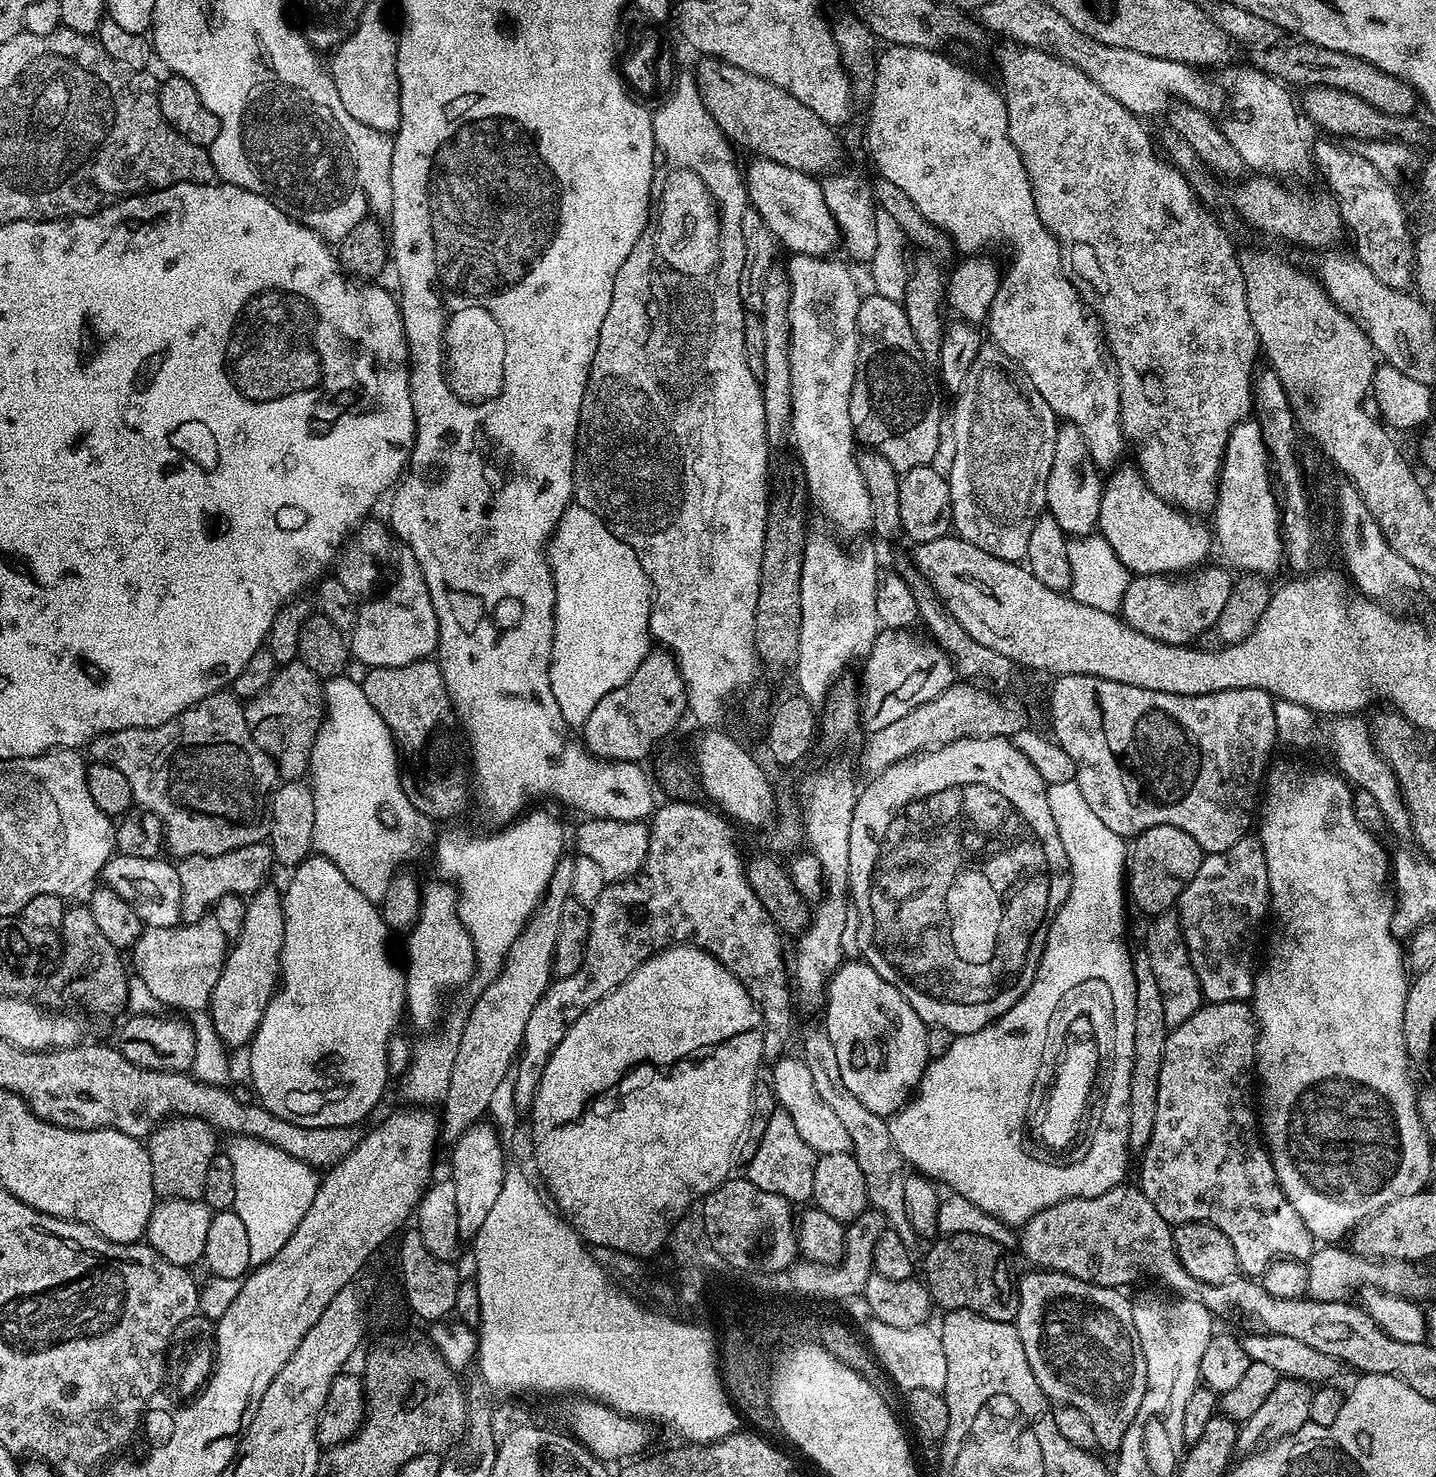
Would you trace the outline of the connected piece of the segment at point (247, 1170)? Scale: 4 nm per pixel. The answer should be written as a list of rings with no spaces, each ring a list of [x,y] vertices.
[[[239,1134],[229,1140],[232,1141],[226,1155],[234,1170],[234,1210],[246,1225],[246,1234],[250,1234],[250,1262],[252,1268],[257,1268],[290,1242],[294,1230],[298,1230],[298,1222],[306,1218],[306,1210],[310,1210],[310,1202],[314,1202],[318,1172],[286,1154],[286,1150],[278,1150],[278,1146]]]

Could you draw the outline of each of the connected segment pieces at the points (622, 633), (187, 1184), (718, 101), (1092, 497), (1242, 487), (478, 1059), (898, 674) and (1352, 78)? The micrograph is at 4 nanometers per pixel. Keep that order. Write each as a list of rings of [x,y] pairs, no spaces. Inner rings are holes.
[[[575,502],[568,505],[568,508],[562,514],[562,518],[556,524],[556,531],[552,533],[547,549],[548,560],[552,564],[554,590],[556,591],[552,665],[548,671],[550,674],[550,686],[554,690],[554,698],[558,702],[558,710],[562,710],[562,718],[566,718],[566,722],[569,726],[583,726],[586,722],[586,718],[590,718],[590,710],[594,710],[594,706],[598,706],[598,702],[602,702],[602,698],[606,698],[606,694],[610,694],[610,690],[618,690],[621,688],[630,678],[630,674],[634,674],[634,670],[638,670],[640,663],[648,656],[650,651],[648,623],[650,622],[650,614],[652,613],[652,583],[646,574],[646,570],[642,570],[642,562],[638,562],[634,550],[630,550],[630,546],[626,546],[626,542],[622,542],[618,539],[617,536],[604,525],[604,522],[598,518],[598,514],[586,510],[581,504]]]
[[[174,1116],[164,1121],[151,1136],[146,1147],[157,1197],[173,1200],[198,1200],[203,1197],[206,1174],[218,1155],[217,1133],[208,1121],[197,1116]]]
[[[704,58],[701,61],[694,68],[694,75],[700,85],[704,105],[733,145],[740,147],[741,144],[756,152],[752,154],[757,157],[782,162],[782,166],[809,174],[827,173],[832,170],[827,168],[839,162],[837,129],[822,122],[810,106],[802,106],[794,94],[782,90],[782,86],[774,86],[774,82],[766,82],[766,78],[758,78],[758,74],[750,74],[750,70],[730,66],[724,60]]]
[[[1067,422],[1061,423],[1057,430],[1057,442],[1054,447],[1054,462],[1050,466],[1050,478],[1046,482],[1046,505],[1047,515],[1054,518],[1054,522],[1058,522],[1058,526],[1062,526],[1065,536],[1069,538],[1079,538],[1082,536],[1093,535],[1097,531],[1100,523],[1100,503],[1102,502],[1102,494],[1104,493],[1104,484],[1102,476],[1098,471],[1092,456],[1088,453],[1088,447],[1084,441],[1084,436],[1078,429]]]
[[[1249,418],[1242,420],[1240,423],[1235,424],[1232,428],[1230,438],[1226,442],[1226,450],[1224,451],[1224,461],[1220,467],[1220,483],[1216,490],[1216,507],[1214,509],[1214,517],[1216,516],[1216,528],[1214,527],[1214,540],[1224,551],[1224,556],[1229,560],[1227,563],[1231,565],[1233,569],[1241,568],[1239,571],[1244,574],[1259,574],[1265,578],[1271,577],[1271,572],[1276,572],[1285,563],[1286,557],[1284,554],[1284,537],[1282,535],[1282,525],[1280,523],[1280,513],[1282,511],[1281,505],[1278,503],[1278,492],[1274,487],[1274,472],[1270,467],[1270,457],[1268,454],[1268,447],[1266,442],[1262,438],[1262,430],[1260,429],[1260,423],[1255,418]]]
[[[561,858],[558,866],[554,866],[548,889],[544,891],[540,904],[526,922],[522,934],[518,934],[514,946],[510,946],[503,968],[495,978],[483,985],[484,993],[469,1012],[464,1029],[458,1032],[448,1095],[442,1101],[444,1116],[442,1112],[442,1119],[439,1121],[440,1140],[448,1146],[452,1146],[472,1124],[485,1117],[494,1090],[502,1084],[506,1069],[517,1061],[524,1043],[530,1010],[534,1010],[534,1002],[542,998],[554,979],[554,938],[558,938],[562,905],[572,899],[572,863],[571,859]]]
[[[882,630],[876,636],[874,646],[869,650],[868,655],[863,657],[864,684],[862,680],[862,691],[860,692],[860,724],[865,733],[874,730],[882,730],[882,726],[890,726],[902,718],[914,706],[922,702],[930,702],[942,690],[946,690],[957,679],[957,672],[952,665],[951,658],[935,642],[923,644],[920,640],[912,640],[913,633],[908,630]]]
[[[1279,42],[1272,48],[1263,49],[1259,53],[1259,67],[1276,77],[1277,80],[1283,80],[1289,86],[1300,84],[1299,86],[1310,88],[1346,90],[1346,94],[1354,94],[1362,98],[1362,102],[1370,102],[1370,106],[1382,110],[1382,114],[1411,116],[1417,111],[1415,109],[1416,104],[1418,108],[1416,91],[1394,74],[1386,74],[1370,62],[1362,58],[1354,58],[1350,54],[1342,54],[1338,50],[1330,50],[1307,42],[1292,43],[1296,44]]]

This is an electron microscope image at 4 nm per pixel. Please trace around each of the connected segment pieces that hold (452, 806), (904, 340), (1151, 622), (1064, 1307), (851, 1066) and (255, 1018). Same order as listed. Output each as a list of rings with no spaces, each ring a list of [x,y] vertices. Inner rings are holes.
[[[429,658],[410,662],[406,666],[370,668],[363,674],[365,676],[364,680],[362,679],[362,687],[370,706],[378,710],[382,722],[386,722],[386,726],[398,741],[398,752],[406,765],[402,783],[408,801],[433,822],[448,820],[451,816],[458,815],[468,804],[470,768],[466,763],[466,744],[458,727],[458,713],[452,707],[452,699],[442,678],[439,663]]]
[[[875,292],[865,295],[858,310],[860,349],[850,394],[850,422],[852,431],[861,445],[882,454],[898,473],[909,472],[923,464],[931,465],[940,448],[940,392],[941,385],[934,375],[933,365],[928,364],[914,338],[903,305],[882,297]]]
[[[1201,566],[1187,574],[1169,574],[1167,576],[1137,576],[1133,575],[1126,586],[1126,594],[1122,598],[1118,609],[1119,615],[1134,630],[1146,634],[1155,640],[1167,644],[1191,645],[1207,628],[1213,627],[1222,614],[1222,606],[1226,606],[1226,598],[1230,598],[1234,576],[1227,567],[1208,568]]]
[[[1028,1271],[1032,1272],[1018,1280],[1018,1310],[1014,1321],[1018,1338],[1022,1338],[1022,1350],[1026,1350],[1026,1362],[1030,1362],[1030,1370],[1034,1370],[1034,1378],[1049,1401],[1057,1405],[1069,1404],[1082,1410],[1090,1426],[1094,1426],[1096,1448],[1101,1453],[1116,1454],[1120,1451],[1126,1430],[1130,1429],[1147,1388],[1146,1358],[1143,1357],[1134,1328],[1133,1301],[1127,1300],[1119,1288],[1091,1284],[1088,1280],[1079,1280],[1065,1272]]]
[[[860,958],[849,959],[847,962],[842,963],[837,971],[829,976],[826,999],[823,1001],[822,1006],[824,1006],[822,1027],[830,1038],[830,1046],[834,1046],[834,1058],[838,1058],[838,1070],[842,1070],[842,1082],[846,1082],[846,1090],[850,1090],[850,1094],[854,1094],[854,1098],[858,1098],[858,1102],[862,1102],[862,1106],[866,1106],[866,1110],[874,1110],[874,1114],[888,1118],[899,1112],[915,1093],[917,1086],[920,1085],[920,1079],[923,1078],[924,1072],[930,1063],[930,1057],[926,1050],[928,1028],[924,1020],[918,1018],[918,1014],[914,1014],[910,1002],[906,1002],[906,998],[902,998],[902,994],[898,989],[890,986],[890,982],[886,982],[886,978],[879,976],[869,964],[864,963],[863,959]]]
[[[265,886],[252,893],[246,903],[246,922],[242,922],[242,934],[238,934],[236,941],[229,947],[224,958],[224,965],[220,971],[218,982],[212,991],[210,1015],[212,1025],[218,1038],[229,1049],[243,1049],[258,1030],[262,1018],[266,1014],[266,1006],[273,998],[278,988],[280,978],[280,951],[284,941],[284,901],[281,889]]]

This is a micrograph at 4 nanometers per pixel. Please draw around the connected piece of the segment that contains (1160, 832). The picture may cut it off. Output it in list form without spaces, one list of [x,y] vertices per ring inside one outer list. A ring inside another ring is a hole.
[[[1154,826],[1150,830],[1141,832],[1130,844],[1130,855],[1126,860],[1126,890],[1130,895],[1130,900],[1137,904],[1148,918],[1155,918],[1167,913],[1168,908],[1177,903],[1180,892],[1184,885],[1192,879],[1193,874],[1198,870],[1198,866],[1204,860],[1206,853],[1200,847],[1199,839],[1188,828],[1178,826]]]

